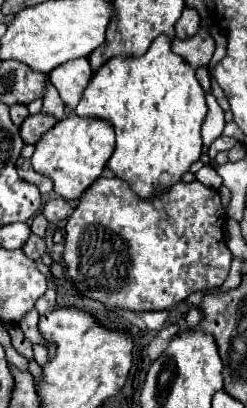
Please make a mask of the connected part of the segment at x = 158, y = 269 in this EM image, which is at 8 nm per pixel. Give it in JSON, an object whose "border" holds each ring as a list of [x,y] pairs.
{"border":[[[99,177],[79,199],[65,225],[65,269],[83,297],[101,301],[107,309],[125,311],[161,311],[181,303],[191,293],[217,289],[229,273],[231,251],[225,245],[225,209],[215,189],[193,183],[177,183],[169,193],[151,201],[139,201],[117,177]]]}

